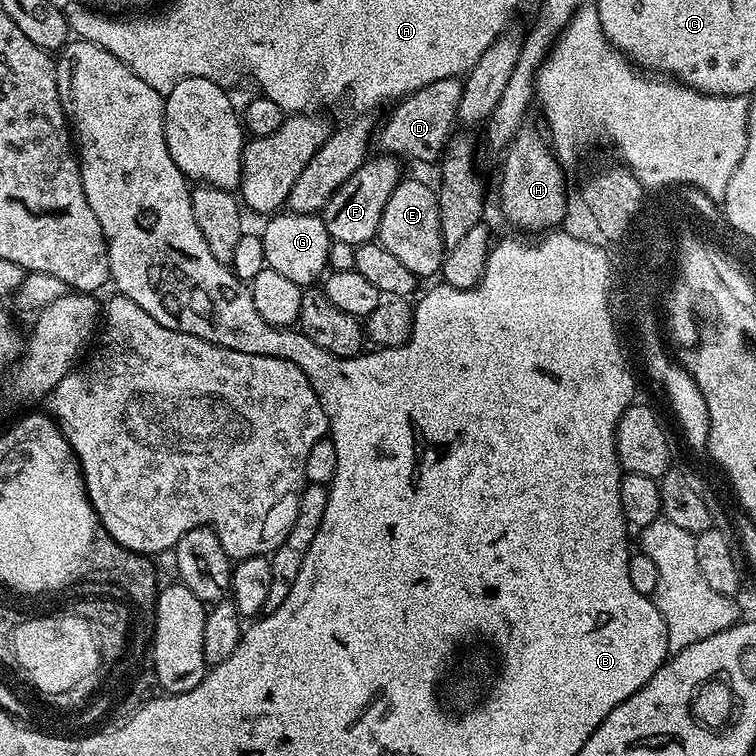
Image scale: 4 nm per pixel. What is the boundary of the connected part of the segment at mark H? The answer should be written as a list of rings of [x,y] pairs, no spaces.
[[[530,126],[520,129],[503,153],[504,169],[500,172],[500,208],[513,224],[513,229],[528,234],[543,234],[555,229],[568,212],[568,188],[564,185],[564,172],[549,141],[544,140]]]

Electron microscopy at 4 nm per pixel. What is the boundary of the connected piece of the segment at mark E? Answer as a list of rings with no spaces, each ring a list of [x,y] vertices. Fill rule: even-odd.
[[[401,179],[394,194],[390,194],[390,202],[386,202],[386,210],[382,210],[378,242],[417,278],[436,276],[441,271],[446,249],[439,228],[439,202],[433,186],[431,188],[420,180]]]

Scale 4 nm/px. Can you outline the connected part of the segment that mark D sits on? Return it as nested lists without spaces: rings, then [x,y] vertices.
[[[451,76],[450,78],[438,78],[438,82],[422,86],[418,91],[411,92],[409,96],[397,99],[391,105],[392,113],[388,116],[388,121],[384,125],[379,125],[378,140],[380,136],[381,153],[403,158],[408,160],[434,160],[441,159],[441,155],[445,150],[446,145],[453,135],[452,127],[457,127],[458,121],[458,102],[462,102],[462,90],[464,89],[463,79]]]

